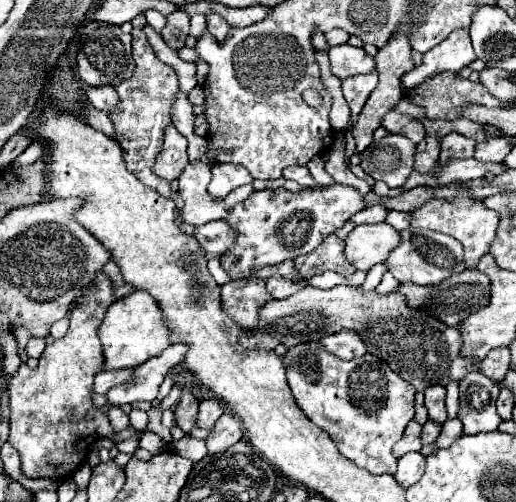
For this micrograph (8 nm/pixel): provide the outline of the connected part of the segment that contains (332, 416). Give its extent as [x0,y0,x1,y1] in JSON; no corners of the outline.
[284,341,414,475]

